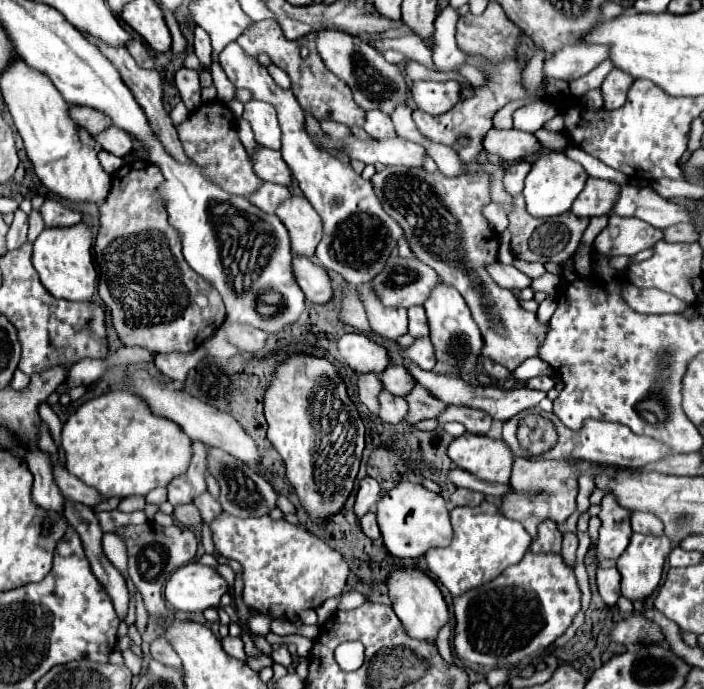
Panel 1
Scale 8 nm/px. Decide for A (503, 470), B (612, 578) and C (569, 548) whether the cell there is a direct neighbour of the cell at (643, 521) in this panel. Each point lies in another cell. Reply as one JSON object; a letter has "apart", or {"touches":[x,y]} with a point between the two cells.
{"A":"apart","B":"apart","C":"apart"}

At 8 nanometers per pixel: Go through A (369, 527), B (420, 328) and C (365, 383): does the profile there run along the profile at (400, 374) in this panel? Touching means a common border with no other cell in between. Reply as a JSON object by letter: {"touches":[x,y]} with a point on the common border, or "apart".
{"A":"apart","B":"apart","C":{"touches":[381,382]}}

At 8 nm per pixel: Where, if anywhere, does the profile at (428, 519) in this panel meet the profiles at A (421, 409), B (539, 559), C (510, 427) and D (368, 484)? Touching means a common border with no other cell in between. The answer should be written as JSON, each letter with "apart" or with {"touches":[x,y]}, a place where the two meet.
{"A":"apart","B":"apart","C":"apart","D":{"touches":[377,501]}}

